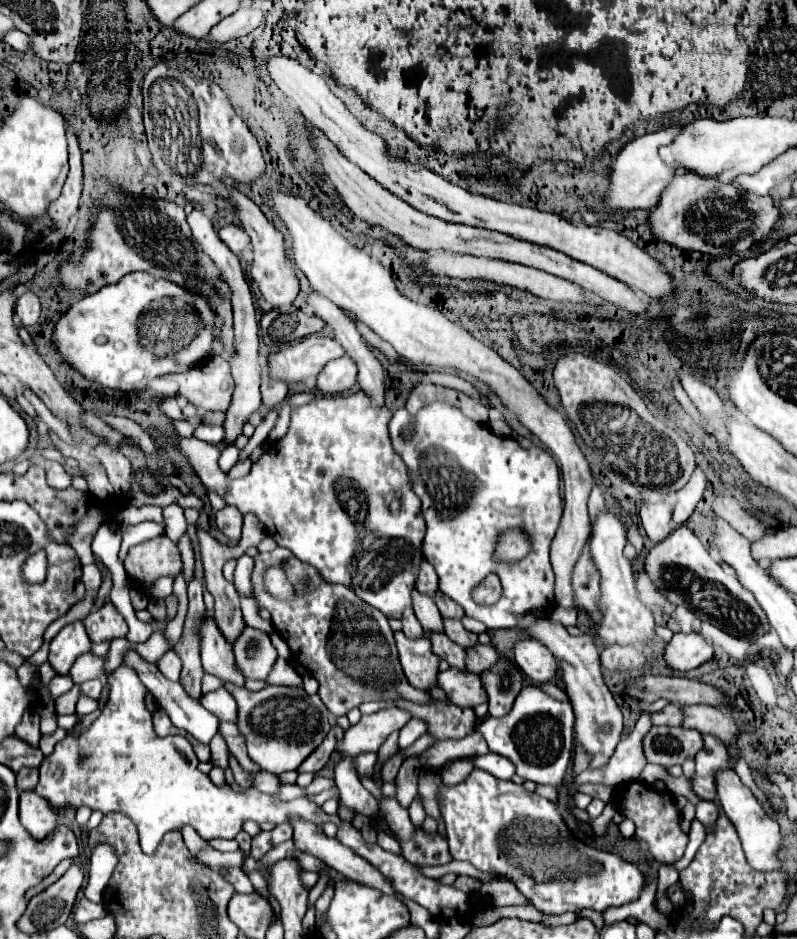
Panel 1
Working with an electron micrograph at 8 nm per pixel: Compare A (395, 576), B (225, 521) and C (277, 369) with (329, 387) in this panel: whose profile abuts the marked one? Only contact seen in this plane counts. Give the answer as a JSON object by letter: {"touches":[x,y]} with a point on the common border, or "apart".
{"A":{"touches":[337,395]},"B":"apart","C":{"touches":[332,360]}}

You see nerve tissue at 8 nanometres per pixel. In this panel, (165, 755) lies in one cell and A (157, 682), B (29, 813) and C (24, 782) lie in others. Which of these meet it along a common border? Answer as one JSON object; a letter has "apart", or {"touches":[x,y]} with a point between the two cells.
{"A":{"touches":[137,674]},"B":{"touches":[46,799]},"C":{"touches":[38,778]}}

